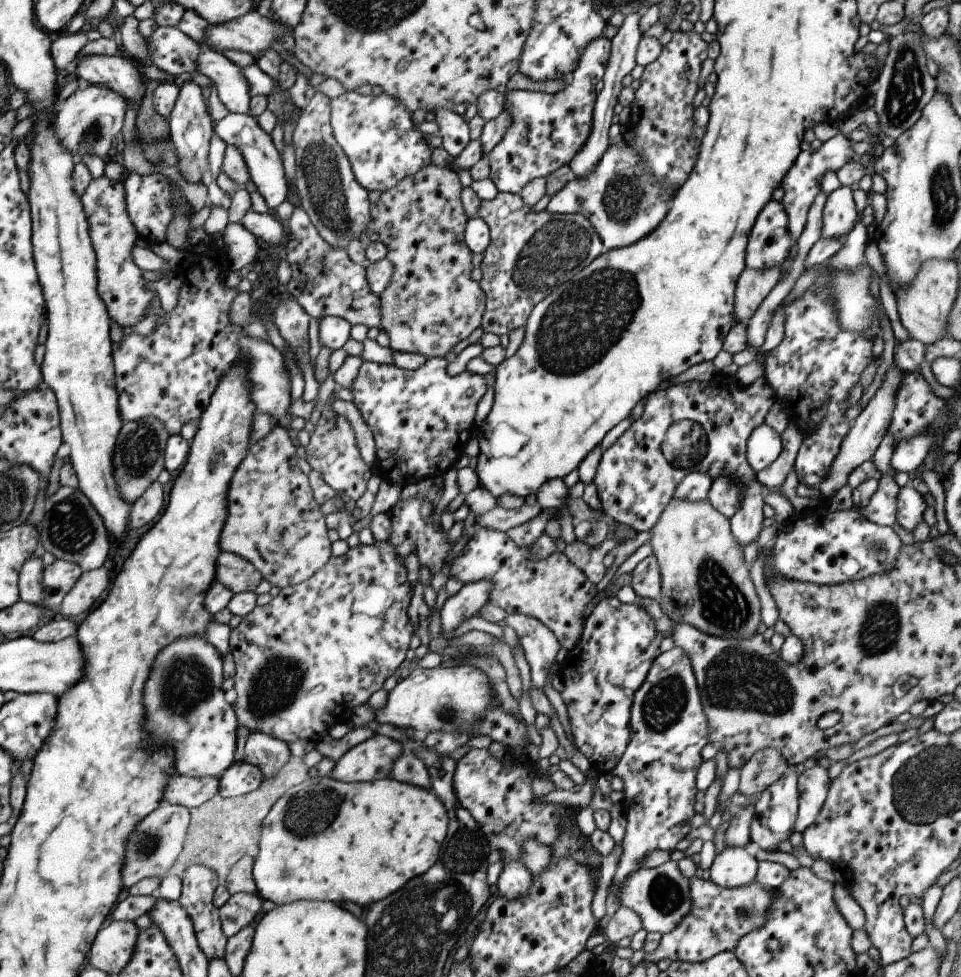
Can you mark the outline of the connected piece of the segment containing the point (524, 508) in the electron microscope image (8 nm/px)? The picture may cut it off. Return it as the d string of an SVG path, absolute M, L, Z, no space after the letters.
M523 504L519 508L505 510L501 506L495 506L493 510L475 516L475 523L482 528L491 528L498 532L506 532L509 528L514 528L524 524L539 515L540 507L537 504Z

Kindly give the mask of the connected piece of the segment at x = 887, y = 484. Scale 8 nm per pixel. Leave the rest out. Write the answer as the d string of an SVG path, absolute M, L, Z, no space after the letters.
M880 476L877 489L873 492L870 502L863 508L864 518L874 524L891 527L893 522L896 522L896 499L899 490L892 476Z

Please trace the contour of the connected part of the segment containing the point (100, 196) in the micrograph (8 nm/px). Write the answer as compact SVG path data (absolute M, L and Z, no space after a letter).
M104 175L99 176L99 178L95 178L95 180L91 180L89 184L87 184L85 191L83 192L83 194L81 194L79 200L81 208L83 210L83 216L85 216L85 220L87 220L89 239L93 248L93 253L95 254L95 272L97 272L97 294L99 294L99 299L103 300L103 304L105 304L105 309L107 310L107 315L109 316L110 322L112 322L113 320L113 322L115 322L115 324L118 324L121 329L123 329L124 326L133 326L133 324L146 322L149 319L149 315L147 315L147 319L143 316L145 316L145 312L147 312L147 308L149 308L149 304L151 304L151 300L153 300L153 296L155 296L155 294L153 293L155 292L147 290L147 288L143 286L145 280L141 276L141 270L139 270L139 268L135 266L135 264L133 263L133 258L131 258L131 248L133 248L134 246L134 242L137 239L137 234L135 232L135 228L131 226L131 220L127 216L124 187L122 186L121 181L114 182L113 180L107 179Z

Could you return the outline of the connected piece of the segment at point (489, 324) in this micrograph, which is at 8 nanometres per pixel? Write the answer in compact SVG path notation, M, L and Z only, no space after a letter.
M498 192L493 200L481 200L477 217L488 227L490 242L481 260L481 280L479 286L485 294L484 312L480 322L483 333L492 333L499 337L509 330L524 326L531 308L543 300L551 290L573 271L588 266L604 251L603 244L591 222L576 213L549 214L545 210L533 212L521 202L517 193Z

